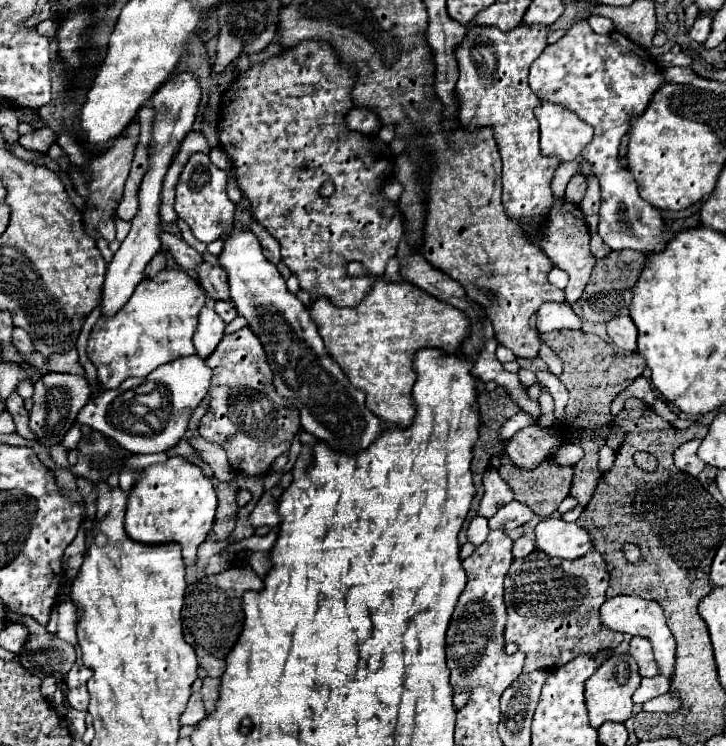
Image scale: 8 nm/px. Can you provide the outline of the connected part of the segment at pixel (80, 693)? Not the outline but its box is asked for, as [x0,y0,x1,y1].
[67,685,89,711]

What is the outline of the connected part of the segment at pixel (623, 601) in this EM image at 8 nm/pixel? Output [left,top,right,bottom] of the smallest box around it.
[601,595,675,679]

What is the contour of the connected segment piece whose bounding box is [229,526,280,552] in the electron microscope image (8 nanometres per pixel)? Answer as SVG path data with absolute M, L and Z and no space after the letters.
M275 526L268 534L264 536L253 535L248 539L244 539L239 542L233 543L229 546L229 551L239 552L244 549L247 549L252 552L255 551L268 552L273 547L278 537L279 530L280 530L279 526L278 527Z

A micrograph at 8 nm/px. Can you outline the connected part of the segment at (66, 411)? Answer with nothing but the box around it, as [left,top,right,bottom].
[29,373,91,447]

